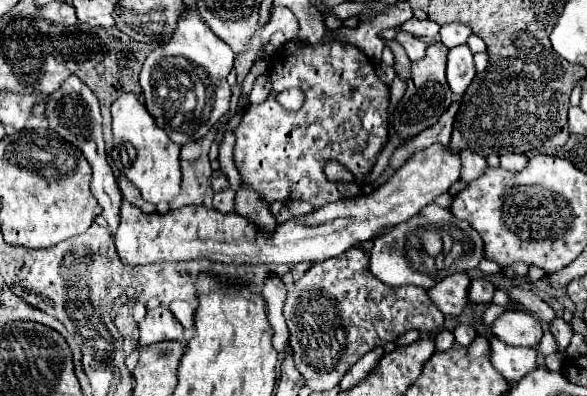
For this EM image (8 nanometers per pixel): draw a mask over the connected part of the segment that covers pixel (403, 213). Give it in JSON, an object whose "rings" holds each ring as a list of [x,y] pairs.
{"rings":[[[429,146],[411,156],[383,186],[371,194],[359,194],[313,210],[311,214],[291,218],[275,224],[271,232],[265,232],[245,216],[235,212],[221,214],[205,204],[189,204],[167,214],[145,214],[121,200],[121,222],[115,232],[115,248],[123,264],[143,266],[153,262],[183,262],[195,258],[207,258],[223,264],[297,264],[297,262],[323,262],[327,258],[343,254],[351,246],[359,246],[365,240],[375,238],[383,228],[407,222],[423,206],[431,204],[435,196],[449,190],[459,180],[461,160],[459,154],[451,154],[443,146]]]}

